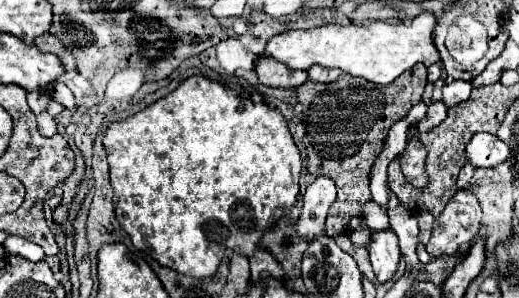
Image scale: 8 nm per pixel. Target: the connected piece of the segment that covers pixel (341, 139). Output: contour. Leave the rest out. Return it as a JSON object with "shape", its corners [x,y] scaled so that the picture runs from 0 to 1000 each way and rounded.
{"shape":[[[800,215],[746,289],[715,282],[703,262],[680,262],[661,248],[649,275],[615,282],[592,268],[572,295],[572,329],[584,349],[588,456],[584,483],[592,503],[592,570],[615,591],[626,584],[649,617],[649,671],[642,678],[630,725],[630,785],[661,785],[680,725],[696,725],[699,685],[715,664],[711,577],[738,503],[750,430],[784,389],[784,376],[811,342],[823,282],[823,228]]]}

